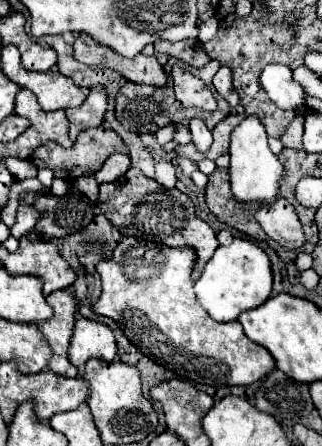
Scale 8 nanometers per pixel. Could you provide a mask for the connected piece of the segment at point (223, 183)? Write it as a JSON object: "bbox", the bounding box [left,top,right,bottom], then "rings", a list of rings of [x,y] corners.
{"bbox":[205,169,299,261],"rings":[[[215,169],[215,173],[209,177],[209,185],[205,189],[205,203],[209,207],[209,211],[217,217],[217,221],[253,237],[259,241],[265,241],[271,249],[275,249],[279,253],[279,257],[283,261],[295,261],[299,251],[289,251],[279,247],[277,243],[273,243],[265,231],[255,223],[255,207],[257,203],[241,203],[235,199],[235,195],[231,193],[231,185],[229,185],[229,171],[227,169]]]}

